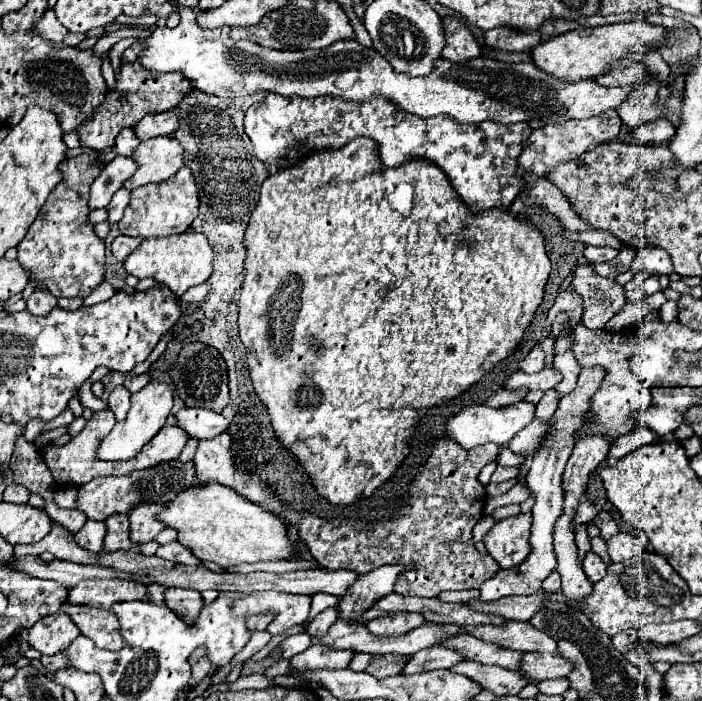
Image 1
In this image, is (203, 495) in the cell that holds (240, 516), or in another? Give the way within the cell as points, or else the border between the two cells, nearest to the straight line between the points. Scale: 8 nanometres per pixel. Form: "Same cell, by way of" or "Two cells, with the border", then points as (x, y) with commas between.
Same cell, by way of (222, 495)

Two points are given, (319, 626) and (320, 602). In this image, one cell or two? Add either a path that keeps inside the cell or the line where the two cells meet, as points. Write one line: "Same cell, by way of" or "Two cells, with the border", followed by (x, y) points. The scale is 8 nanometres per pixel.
Two cells, with the border (309, 624), (320, 612), (324, 612), (326, 608), (337, 608)

